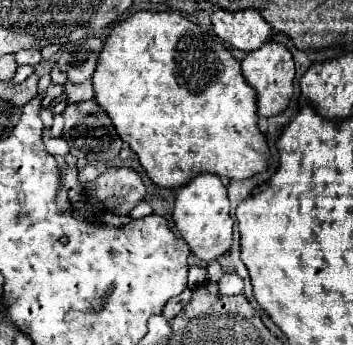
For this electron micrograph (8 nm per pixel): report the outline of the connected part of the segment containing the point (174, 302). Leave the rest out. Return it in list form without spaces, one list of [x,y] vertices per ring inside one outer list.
[[[186,288],[182,294],[170,298],[168,300],[168,304],[164,306],[164,312],[162,312],[162,316],[164,318],[168,318],[168,320],[172,320],[172,318],[176,318],[180,312],[182,312],[182,308],[184,308],[184,304],[191,299],[192,290],[190,288]]]

